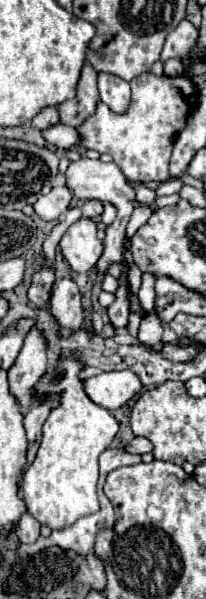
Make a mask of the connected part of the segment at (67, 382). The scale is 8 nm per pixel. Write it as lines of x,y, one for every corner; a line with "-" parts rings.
65,358
55,364
55,372
45,374
37,384
41,396
61,396
61,406
51,410
49,418
43,424
41,446
33,464
23,476
21,492
29,514
41,526
49,526
51,530
67,528
75,520
95,514
99,510
97,458
103,450
109,448
119,430
113,414
97,406
85,394
83,382
79,378
81,370
83,364

